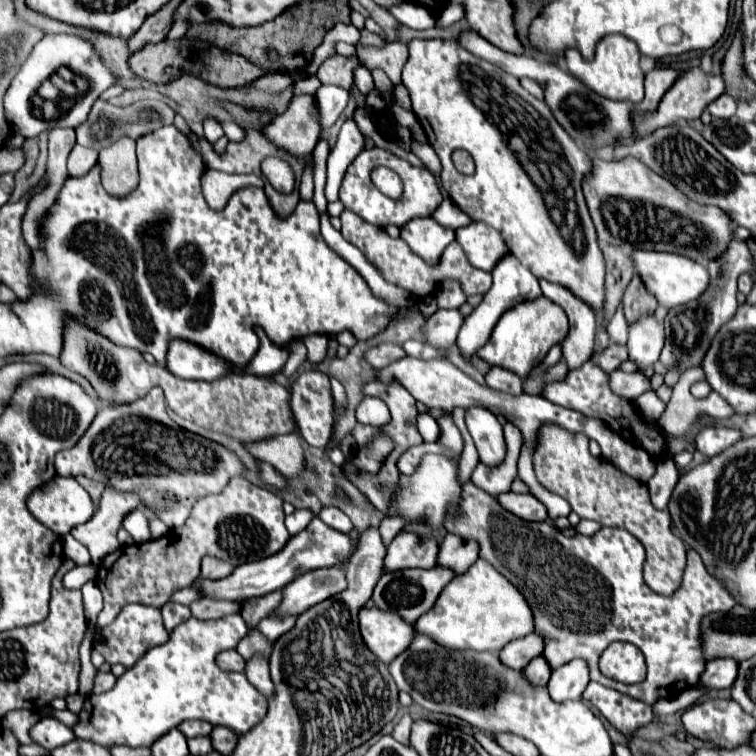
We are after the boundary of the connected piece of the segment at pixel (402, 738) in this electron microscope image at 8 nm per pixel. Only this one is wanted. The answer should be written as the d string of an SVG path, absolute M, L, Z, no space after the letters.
M406 715L396 727L394 727L394 733L392 737L404 745L408 745L408 737L410 737L410 727L412 727L412 717Z

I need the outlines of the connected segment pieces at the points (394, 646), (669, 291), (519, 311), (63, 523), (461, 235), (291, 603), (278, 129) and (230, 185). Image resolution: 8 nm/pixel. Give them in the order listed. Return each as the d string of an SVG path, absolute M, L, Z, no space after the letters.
M374 607L360 611L360 633L368 649L376 657L380 657L380 661L390 663L404 649L408 649L416 635L416 629L400 615Z
M634 251L632 259L634 259L636 271L640 273L644 285L658 299L658 303L664 307L676 307L676 305L694 301L696 297L700 297L704 293L704 289L708 289L708 283L710 283L708 271L700 263L696 263L688 257L680 257L676 253Z
M546 297L524 301L508 309L498 319L488 343L480 347L476 355L490 367L504 367L524 379L536 365L542 363L552 345L562 343L562 337L566 337L566 329L568 329L568 317L564 317L562 309L552 305L552 301L548 301Z
M54 477L52 481L48 481L40 489L36 489L28 497L28 509L42 525L50 527L58 535L70 533L70 529L86 523L94 515L94 503L92 503L88 491L74 477Z
M472 223L468 227L456 229L456 241L462 245L468 261L482 271L492 271L496 263L510 253L508 245L504 243L500 231L492 229L486 223Z
M338 567L308 571L284 587L284 601L274 611L274 615L286 615L286 613L300 615L304 613L304 609L344 589L346 589L346 573Z
M314 95L294 97L292 103L288 105L288 109L264 127L264 135L272 144L278 145L278 147L282 147L298 157L306 157L314 151L314 147L320 139L320 133L322 133L320 111L316 111Z
M206 168L201 183L204 183L206 203L216 211L220 211L226 205L226 201L230 199L230 195L234 191L238 191L240 187L248 187L248 185L264 187L264 179L256 177L254 173L230 175L230 173L222 173L222 171L210 171L208 173L208 169Z

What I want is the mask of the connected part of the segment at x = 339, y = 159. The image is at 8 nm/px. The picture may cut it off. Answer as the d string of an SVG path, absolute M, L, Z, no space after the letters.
M348 119L342 125L338 141L328 157L328 181L326 181L326 201L338 201L338 191L342 185L342 177L348 165L364 151L364 137L358 131L356 123Z

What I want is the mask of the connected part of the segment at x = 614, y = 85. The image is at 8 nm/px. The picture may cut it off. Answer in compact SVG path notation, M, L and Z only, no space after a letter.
M624 35L604 37L596 45L592 61L586 61L578 49L566 49L564 61L566 61L566 69L574 77L578 77L582 83L586 83L602 97L608 97L614 101L632 101L632 103L640 103L644 99L644 73L640 69L640 51L638 51L638 45Z

